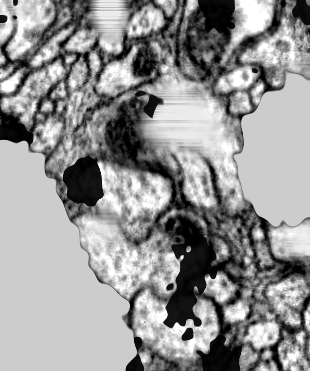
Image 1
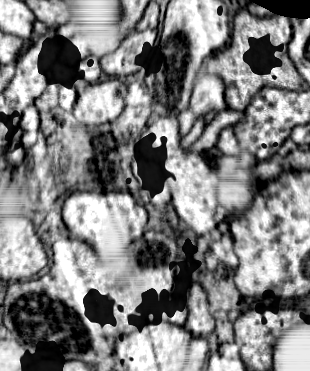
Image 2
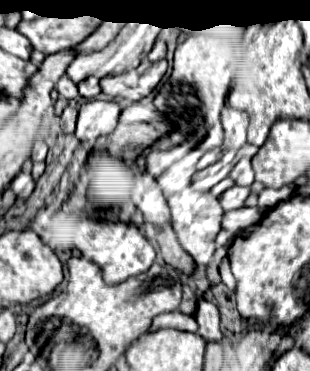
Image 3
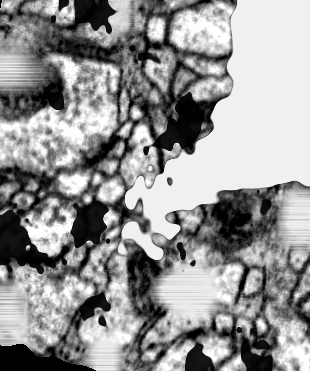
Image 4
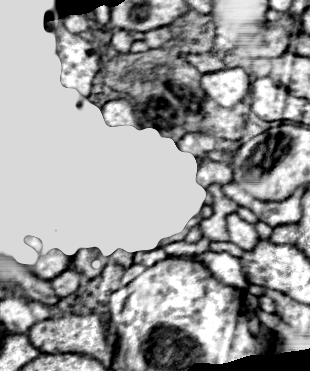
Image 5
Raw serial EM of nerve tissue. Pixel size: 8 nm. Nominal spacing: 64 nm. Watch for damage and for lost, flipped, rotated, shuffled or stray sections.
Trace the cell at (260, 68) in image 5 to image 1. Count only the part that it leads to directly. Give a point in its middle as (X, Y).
(113, 40)

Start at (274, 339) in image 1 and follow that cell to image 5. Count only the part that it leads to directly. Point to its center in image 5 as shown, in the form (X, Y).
(16, 316)

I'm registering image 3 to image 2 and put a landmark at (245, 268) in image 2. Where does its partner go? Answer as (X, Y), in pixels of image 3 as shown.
(244, 286)

